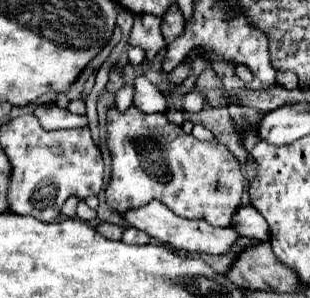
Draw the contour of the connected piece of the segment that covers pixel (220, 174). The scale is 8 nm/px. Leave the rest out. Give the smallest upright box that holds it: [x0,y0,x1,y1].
[107,107,245,227]

